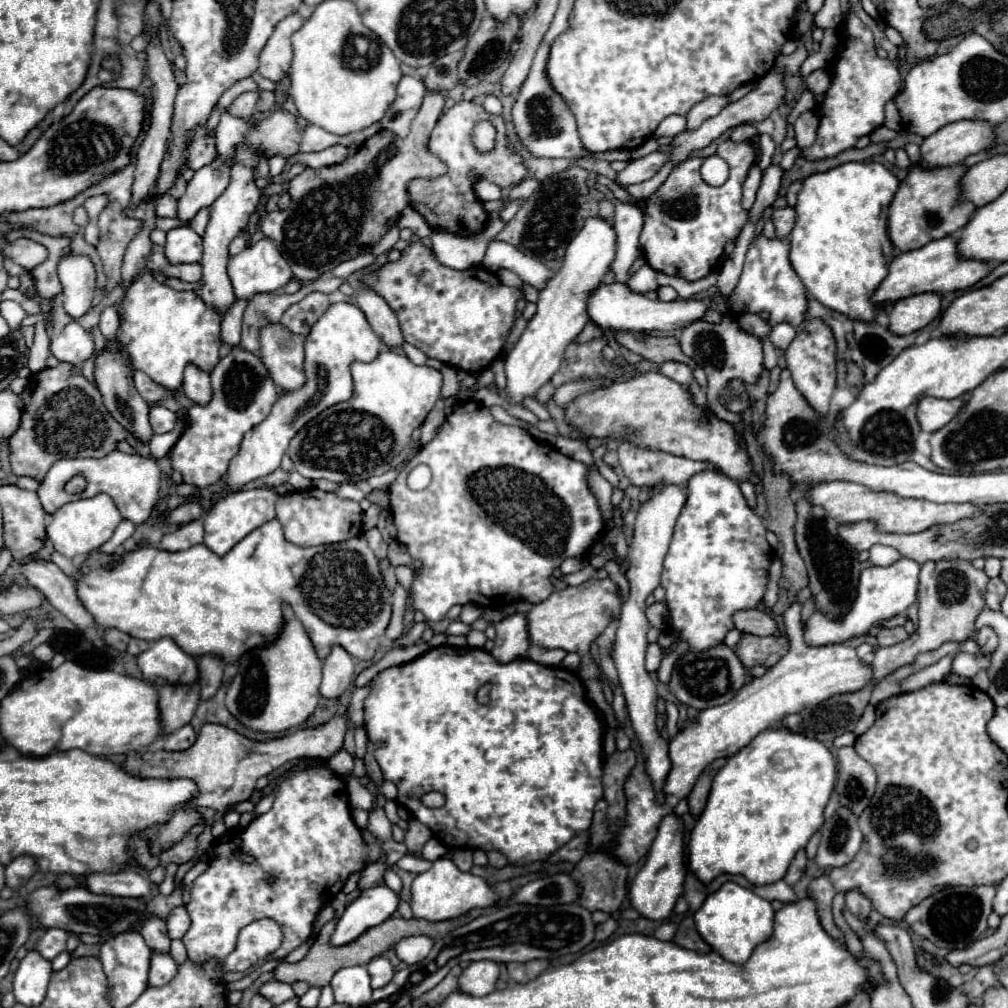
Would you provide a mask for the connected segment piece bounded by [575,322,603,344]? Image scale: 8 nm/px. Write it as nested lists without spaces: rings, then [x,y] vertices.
[[[589,322],[589,324],[585,326],[585,330],[575,338],[575,342],[577,342],[577,344],[585,344],[585,342],[591,342],[591,340],[601,338],[601,336],[603,336],[603,328],[599,328],[595,322]]]

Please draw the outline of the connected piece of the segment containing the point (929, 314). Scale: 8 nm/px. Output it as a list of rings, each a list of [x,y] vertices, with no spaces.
[[[915,294],[897,300],[889,310],[889,332],[897,336],[913,334],[925,328],[941,312],[941,298],[937,294]]]

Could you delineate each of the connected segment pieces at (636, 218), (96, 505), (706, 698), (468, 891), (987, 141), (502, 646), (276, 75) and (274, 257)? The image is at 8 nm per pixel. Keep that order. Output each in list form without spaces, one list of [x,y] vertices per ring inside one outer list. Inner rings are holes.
[[[611,198],[615,206],[615,220],[613,226],[617,230],[617,256],[611,266],[615,272],[617,282],[627,282],[629,268],[635,258],[641,254],[639,248],[639,234],[643,230],[643,214],[645,214],[645,200],[635,204],[625,204],[617,198]]]
[[[97,494],[93,498],[75,500],[75,502],[61,506],[53,514],[51,524],[47,526],[47,536],[53,542],[57,552],[61,552],[67,558],[75,558],[75,556],[89,554],[89,552],[97,550],[99,546],[103,546],[113,536],[113,532],[121,520],[123,518],[121,518],[119,510],[115,508],[113,500],[105,494]]]
[[[725,644],[711,648],[709,652],[699,654],[685,654],[675,662],[669,688],[677,696],[679,702],[695,708],[695,710],[707,710],[713,706],[721,706],[735,698],[735,694],[751,682],[753,676],[749,674],[749,668],[737,658],[737,654],[727,648]]]
[[[439,858],[431,864],[431,868],[423,874],[419,874],[413,880],[411,886],[411,910],[415,918],[425,918],[431,922],[451,920],[457,918],[471,908],[489,908],[495,904],[495,892],[493,888],[479,876],[473,876],[471,872],[461,872],[453,860]]]
[[[959,120],[947,124],[921,144],[921,166],[939,168],[955,166],[967,156],[993,146],[993,126],[977,120]]]
[[[513,614],[495,624],[495,656],[497,660],[525,658],[529,648],[529,630],[525,614]]]
[[[291,14],[285,20],[281,20],[273,32],[273,36],[267,40],[265,48],[259,54],[259,74],[279,82],[291,68],[293,60],[293,46],[291,36],[297,32],[303,24],[303,18],[299,14]]]
[[[263,238],[257,244],[253,244],[251,248],[243,250],[241,254],[231,256],[227,274],[229,274],[231,282],[233,282],[233,290],[235,290],[237,298],[249,298],[249,296],[259,294],[259,292],[281,290],[293,278],[293,272],[291,272],[287,260],[281,256],[279,248],[269,238]]]

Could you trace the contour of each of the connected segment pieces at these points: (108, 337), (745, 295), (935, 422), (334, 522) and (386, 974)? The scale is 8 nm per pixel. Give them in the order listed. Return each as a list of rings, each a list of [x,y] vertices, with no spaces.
[[[107,306],[101,312],[101,320],[99,320],[99,330],[107,342],[107,348],[113,346],[113,336],[119,328],[119,314],[117,314],[117,306]]]
[[[763,236],[753,240],[747,252],[747,260],[745,260],[745,268],[739,278],[739,284],[733,290],[733,308],[731,308],[733,318],[739,318],[745,312],[767,310],[771,314],[769,318],[771,326],[785,320],[793,326],[803,324],[805,310],[807,310],[807,296],[801,280],[797,278],[795,270],[789,264],[787,252],[789,252],[789,244],[785,240],[777,240],[777,238],[767,240]]]
[[[925,398],[921,400],[917,408],[917,418],[919,424],[925,432],[935,432],[949,424],[961,410],[963,400],[953,398],[953,400],[937,400],[937,398]]]
[[[319,488],[277,496],[277,520],[283,526],[285,538],[303,548],[335,544],[335,542],[347,540],[349,536],[359,536],[363,532],[361,514],[363,510],[357,502],[341,500],[333,492],[323,492]]]
[[[383,956],[373,958],[373,960],[369,962],[367,970],[369,970],[369,974],[371,974],[371,986],[373,986],[373,988],[381,988],[381,986],[389,984],[389,980],[391,980],[393,974],[395,974],[391,962],[389,962],[387,958],[383,958]]]

